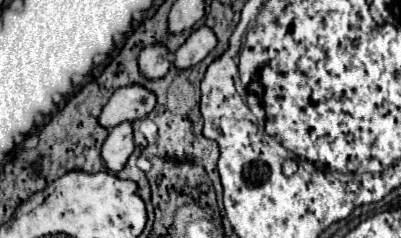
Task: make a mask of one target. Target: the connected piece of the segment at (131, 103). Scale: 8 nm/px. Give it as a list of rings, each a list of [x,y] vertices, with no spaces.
[[[136,84],[128,88],[118,88],[110,96],[108,104],[102,108],[98,124],[110,130],[122,122],[134,122],[138,118],[148,116],[154,106],[156,106],[156,96],[146,88]]]

